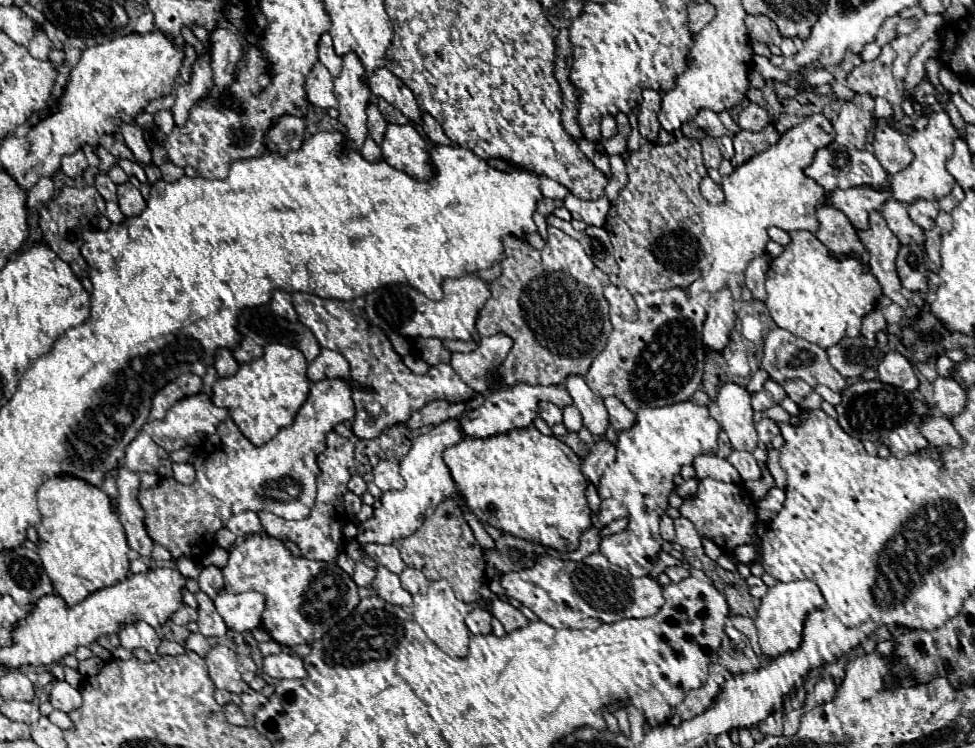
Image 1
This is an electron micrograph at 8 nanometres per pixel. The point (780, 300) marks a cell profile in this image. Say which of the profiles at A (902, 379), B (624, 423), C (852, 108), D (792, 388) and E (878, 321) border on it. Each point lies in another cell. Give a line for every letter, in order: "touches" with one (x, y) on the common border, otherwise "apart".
A: apart
B: apart
C: apart
D: apart
E: touches (864, 317)

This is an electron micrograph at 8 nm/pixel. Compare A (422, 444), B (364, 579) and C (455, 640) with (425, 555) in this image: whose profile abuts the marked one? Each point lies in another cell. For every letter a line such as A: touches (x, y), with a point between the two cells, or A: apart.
A: touches (425, 519)
B: apart
C: touches (450, 585)

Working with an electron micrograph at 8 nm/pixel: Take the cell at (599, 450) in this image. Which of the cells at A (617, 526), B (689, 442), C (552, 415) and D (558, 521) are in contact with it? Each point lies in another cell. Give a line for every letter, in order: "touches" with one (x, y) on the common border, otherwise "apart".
A: apart
B: touches (614, 457)
C: apart
D: touches (581, 471)

